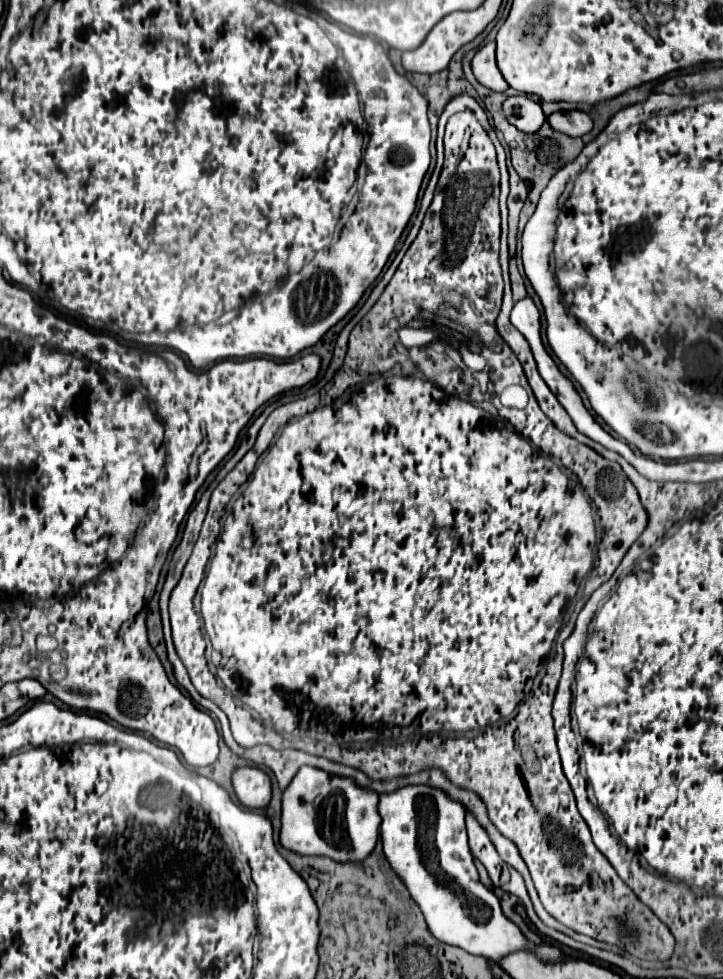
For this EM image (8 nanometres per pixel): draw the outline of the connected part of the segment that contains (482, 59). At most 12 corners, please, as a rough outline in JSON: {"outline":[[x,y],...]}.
{"outline":[[494,41],[472,59],[476,79],[492,91],[506,91]]}

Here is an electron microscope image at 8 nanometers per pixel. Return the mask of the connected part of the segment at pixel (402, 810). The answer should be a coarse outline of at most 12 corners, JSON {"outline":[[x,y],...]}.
{"outline":[[380,793],[384,853],[438,941],[496,963],[536,945],[480,883],[464,805]]}

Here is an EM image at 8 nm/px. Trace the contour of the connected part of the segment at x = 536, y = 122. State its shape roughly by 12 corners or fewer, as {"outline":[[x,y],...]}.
{"outline":[[528,95],[502,103],[504,117],[524,133],[546,121],[542,107]]}

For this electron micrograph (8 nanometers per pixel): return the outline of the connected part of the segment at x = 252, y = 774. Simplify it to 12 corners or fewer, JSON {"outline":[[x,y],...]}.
{"outline":[[258,767],[232,771],[242,805],[260,809],[270,803],[270,777]]}

